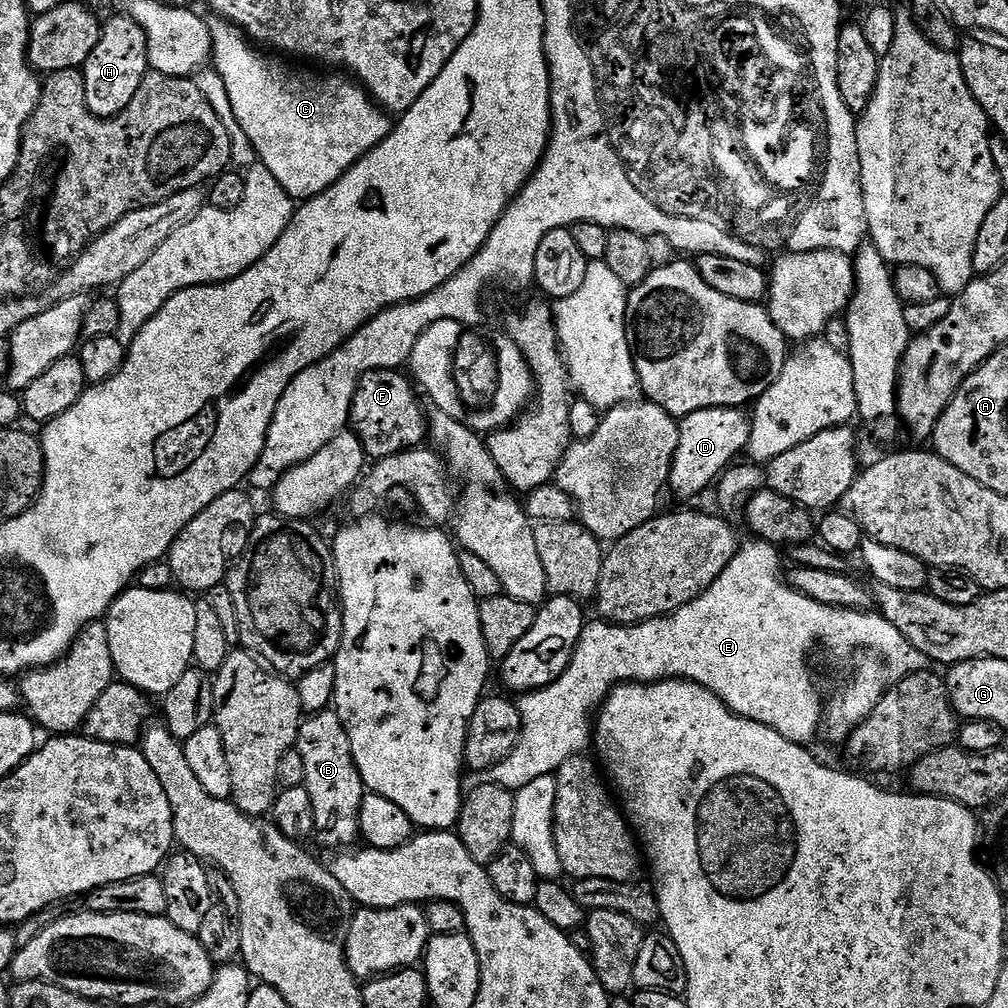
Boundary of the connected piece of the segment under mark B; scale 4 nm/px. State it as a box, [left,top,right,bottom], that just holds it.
[294,711,366,850]

